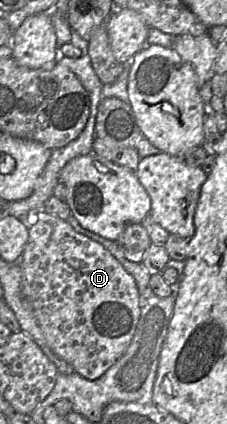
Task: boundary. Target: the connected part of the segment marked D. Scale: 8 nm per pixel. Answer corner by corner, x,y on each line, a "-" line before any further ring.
42,210
29,221
27,227
29,228
28,242
21,258
18,260
22,272
23,298
33,311
51,350
70,364
74,371
82,377
88,380
98,379
123,355
134,336
140,318
139,292
136,282
133,276
123,268
119,261
107,249
91,238
76,232
67,220
60,219

